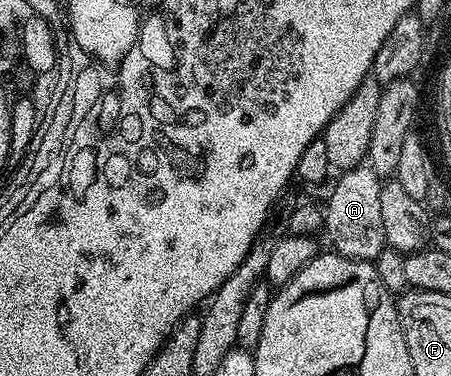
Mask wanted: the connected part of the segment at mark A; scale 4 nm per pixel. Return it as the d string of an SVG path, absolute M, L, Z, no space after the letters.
M369 164L355 165L341 174L342 178L330 193L330 202L324 205L324 233L330 236L333 252L357 261L375 262L388 248L384 231L384 211L380 203L383 182Z

